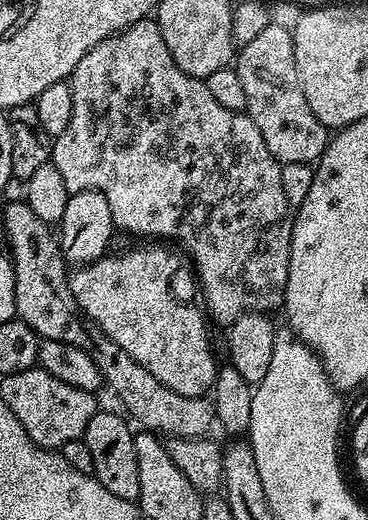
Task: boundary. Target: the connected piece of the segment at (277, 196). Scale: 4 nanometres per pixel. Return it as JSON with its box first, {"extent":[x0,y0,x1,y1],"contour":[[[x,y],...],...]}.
{"extent":[51,20,293,324],"contour":[[[144,20],[132,22],[126,30],[113,35],[96,46],[85,56],[81,56],[81,64],[72,72],[69,79],[73,92],[73,120],[69,120],[69,128],[61,132],[59,138],[51,143],[51,161],[65,179],[65,188],[76,194],[82,190],[96,190],[109,200],[109,212],[113,216],[116,227],[120,231],[128,230],[131,234],[152,234],[152,239],[180,238],[187,242],[193,269],[201,283],[201,294],[207,297],[206,309],[210,317],[219,322],[230,324],[236,322],[243,314],[278,311],[283,304],[285,284],[289,276],[289,252],[291,251],[291,223],[293,207],[285,200],[285,192],[281,189],[281,163],[265,148],[265,140],[261,140],[261,132],[257,132],[257,124],[248,118],[246,113],[236,112],[229,108],[221,108],[217,100],[213,100],[206,81],[189,76],[173,60],[169,48],[165,48],[165,40],[161,36],[158,21]]]}

